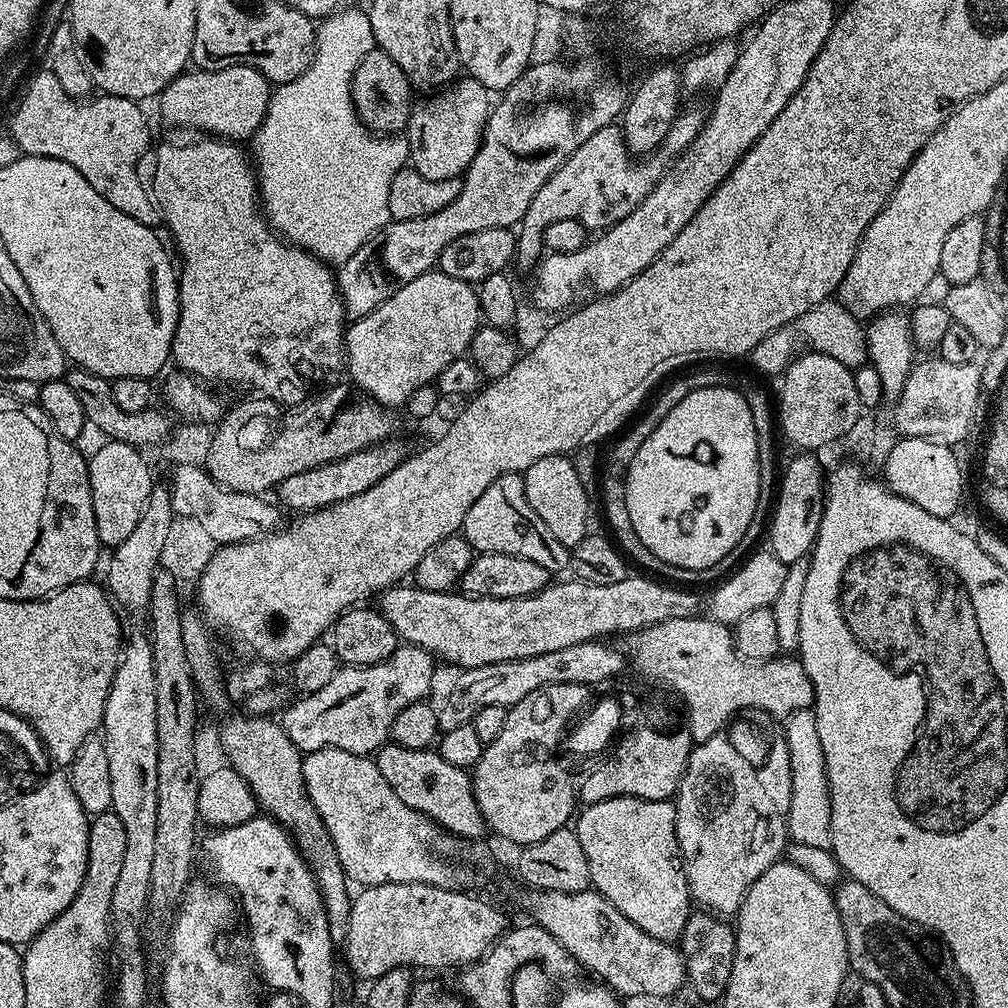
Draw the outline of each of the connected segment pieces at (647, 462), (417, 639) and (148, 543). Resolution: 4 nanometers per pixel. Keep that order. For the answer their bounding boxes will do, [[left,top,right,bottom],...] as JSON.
[[629,386,760,570],[378,574,702,670],[106,487,173,613]]

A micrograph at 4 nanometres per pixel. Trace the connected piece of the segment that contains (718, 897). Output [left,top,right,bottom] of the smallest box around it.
[674,737,792,918]

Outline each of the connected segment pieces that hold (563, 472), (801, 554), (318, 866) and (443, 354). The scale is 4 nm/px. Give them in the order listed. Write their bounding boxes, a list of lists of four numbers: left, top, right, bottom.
[[523,455,589,550],[766,454,826,565],[219,715,352,946],[344,270,482,404]]

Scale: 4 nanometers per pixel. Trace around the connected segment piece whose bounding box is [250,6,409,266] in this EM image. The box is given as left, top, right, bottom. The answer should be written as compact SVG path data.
M343 8L319 21L314 62L294 82L281 84L273 91L266 118L262 118L262 126L250 141L260 203L268 223L288 243L304 248L329 266L343 264L358 246L389 224L390 182L409 163L407 135L373 134L352 101L354 70L376 42L367 11L359 12L358 8Z

